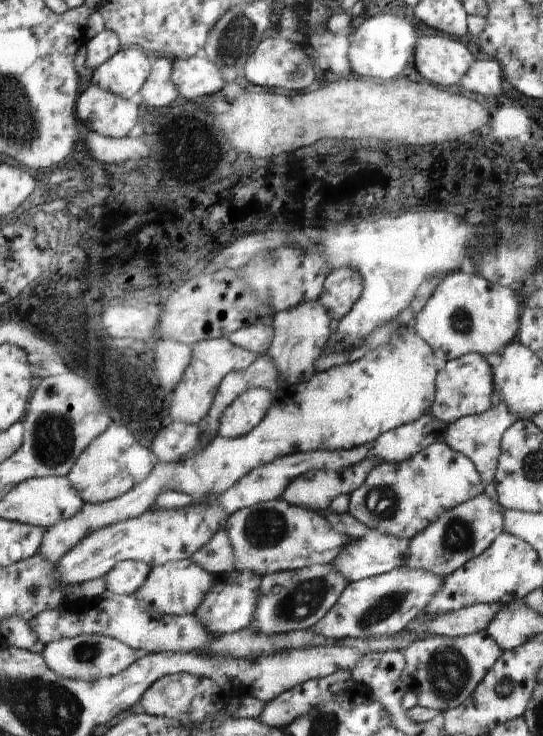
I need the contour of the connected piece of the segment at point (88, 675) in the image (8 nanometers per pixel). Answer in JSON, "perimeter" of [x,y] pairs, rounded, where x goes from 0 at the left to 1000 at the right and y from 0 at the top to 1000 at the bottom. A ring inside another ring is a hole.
{"perimeter":[[[166,861],[94,872],[87,875],[79,890],[92,908],[110,918],[164,925],[227,914],[250,901],[263,887],[199,863]]]}

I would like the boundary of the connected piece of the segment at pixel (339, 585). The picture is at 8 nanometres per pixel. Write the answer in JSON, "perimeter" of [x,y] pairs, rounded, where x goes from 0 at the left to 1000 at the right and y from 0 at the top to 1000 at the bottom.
{"perimeter":[[[615,765],[506,777],[481,785],[462,852],[484,863],[575,855],[628,813],[645,788]]]}

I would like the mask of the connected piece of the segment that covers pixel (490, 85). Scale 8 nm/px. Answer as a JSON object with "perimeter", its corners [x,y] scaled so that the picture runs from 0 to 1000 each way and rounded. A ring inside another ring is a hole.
{"perimeter":[[[886,76],[877,84],[869,84],[843,114],[864,128],[877,125],[891,130],[910,130],[924,122],[924,114],[932,111],[921,86],[906,79]]]}

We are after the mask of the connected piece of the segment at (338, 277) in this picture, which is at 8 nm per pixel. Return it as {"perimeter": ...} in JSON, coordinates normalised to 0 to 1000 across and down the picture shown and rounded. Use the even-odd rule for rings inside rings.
{"perimeter":[[[630,363],[595,376],[587,404],[589,413],[600,420],[611,435],[611,448],[624,435],[645,424],[648,414],[663,405],[669,395],[667,375],[657,367]]]}

